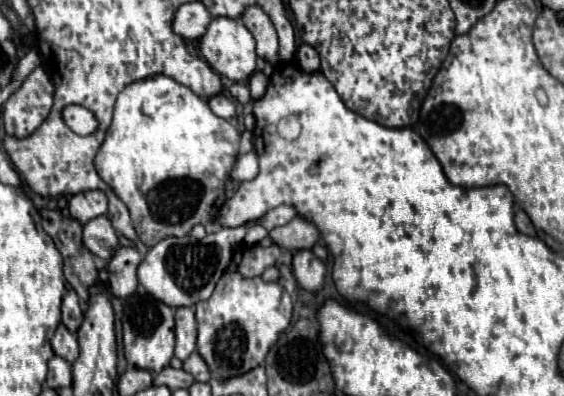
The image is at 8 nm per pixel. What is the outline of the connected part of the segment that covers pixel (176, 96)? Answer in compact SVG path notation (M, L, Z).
M153 75L127 85L115 103L113 121L107 129L105 141L95 155L95 169L99 177L115 191L115 195L129 207L131 219L139 239L153 247L161 239L173 235L183 237L201 223L209 223L217 217L225 203L225 179L235 163L241 135L227 121L219 119L209 103L197 97L189 87L183 87L171 77Z

